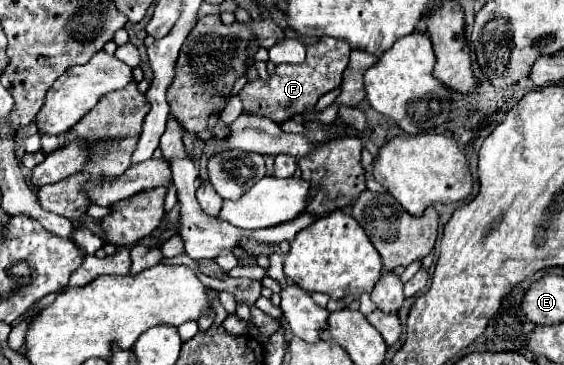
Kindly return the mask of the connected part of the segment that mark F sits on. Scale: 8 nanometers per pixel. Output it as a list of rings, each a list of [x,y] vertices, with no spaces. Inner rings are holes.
[[[322,37],[316,43],[308,45],[304,63],[278,65],[276,77],[270,77],[268,81],[258,79],[258,81],[246,85],[240,91],[242,105],[246,111],[262,113],[262,115],[270,117],[272,121],[282,123],[282,121],[290,119],[292,115],[296,115],[308,107],[314,107],[314,103],[318,101],[320,95],[324,95],[340,85],[342,71],[346,69],[346,63],[348,63],[348,55],[350,55],[350,45],[346,41]]]

